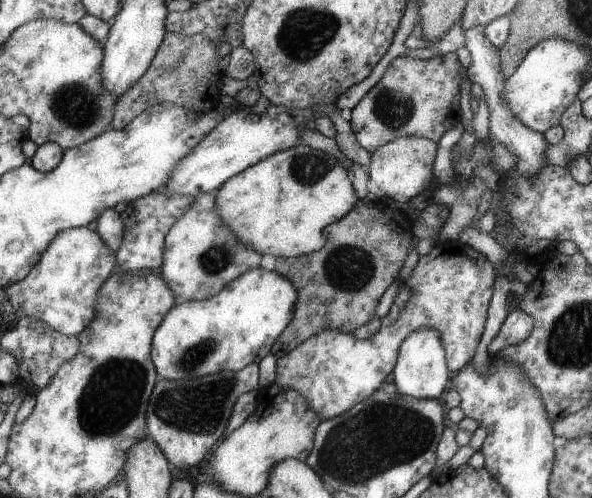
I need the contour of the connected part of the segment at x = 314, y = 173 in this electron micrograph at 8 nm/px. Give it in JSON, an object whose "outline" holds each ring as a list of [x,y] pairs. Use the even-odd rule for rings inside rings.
{"outline":[[[302,143],[243,170],[217,192],[218,211],[245,246],[275,258],[298,258],[327,245],[327,228],[358,202],[351,172],[339,158]]]}

